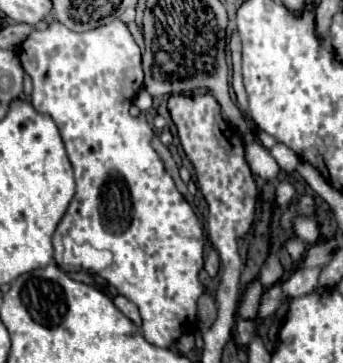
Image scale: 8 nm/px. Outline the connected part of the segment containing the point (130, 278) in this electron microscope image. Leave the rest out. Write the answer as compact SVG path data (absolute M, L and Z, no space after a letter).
M120 19L86 33L74 33L62 23L52 21L48 27L34 29L28 35L18 47L18 57L34 85L32 105L54 119L74 167L76 195L52 237L56 265L62 265L64 235L70 235L76 243L88 241L96 249L110 249L114 253L114 267L104 269L100 277L120 295L138 305L144 339L156 347L170 347L180 335L192 331L196 325L196 301L204 293L198 279L198 273L204 267L204 231L188 201L178 193L162 159L152 149L150 139L154 133L146 117L130 115L132 101L140 91L140 85L144 85L142 51L136 39Z

